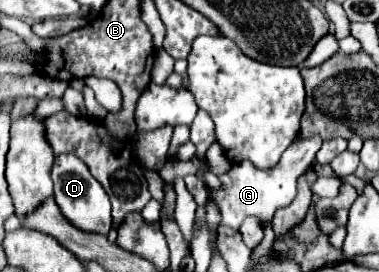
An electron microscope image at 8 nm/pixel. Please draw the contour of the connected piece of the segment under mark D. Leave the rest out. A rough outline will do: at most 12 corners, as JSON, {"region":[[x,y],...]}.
{"region":[[76,154],[54,160],[54,200],[84,232],[110,232],[110,200]]}

